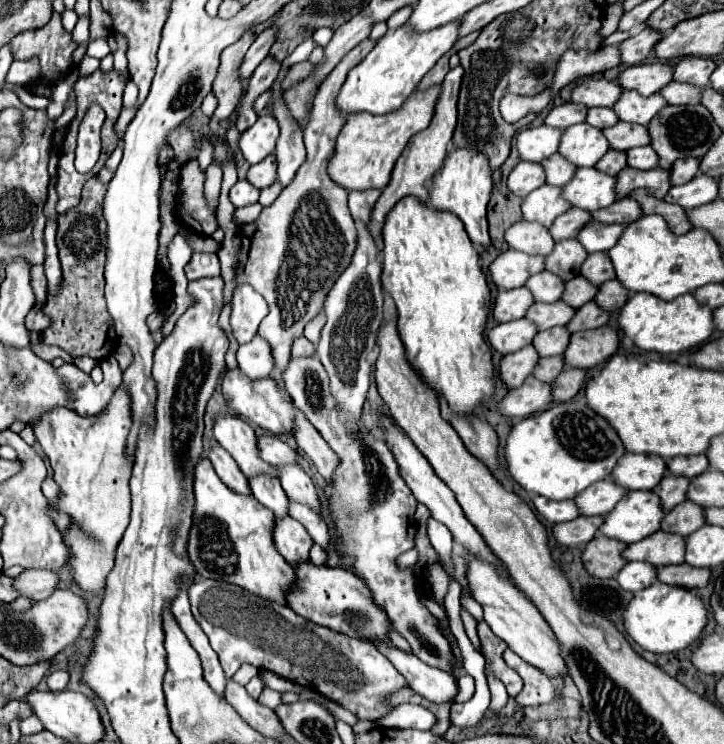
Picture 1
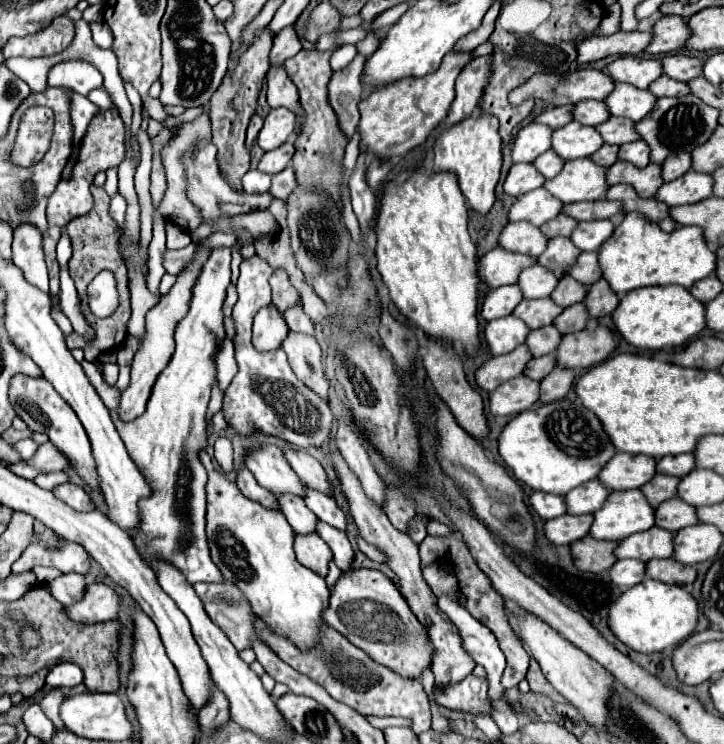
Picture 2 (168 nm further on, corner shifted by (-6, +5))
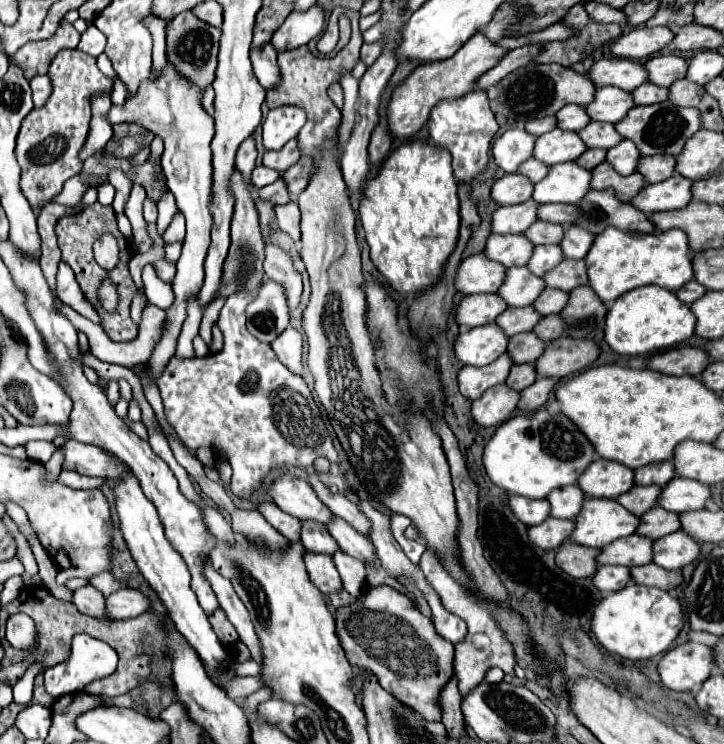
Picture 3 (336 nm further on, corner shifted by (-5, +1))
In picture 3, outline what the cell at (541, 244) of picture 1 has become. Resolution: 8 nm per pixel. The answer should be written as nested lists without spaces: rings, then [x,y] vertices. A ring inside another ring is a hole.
[[[489,235],[483,253],[505,267],[521,267],[529,261],[533,245],[523,235]]]

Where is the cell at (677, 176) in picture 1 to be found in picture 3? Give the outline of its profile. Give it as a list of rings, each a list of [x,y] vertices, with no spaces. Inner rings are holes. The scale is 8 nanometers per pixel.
[[[651,155],[641,157],[637,173],[643,175],[645,183],[659,183],[663,179],[669,179],[675,171],[675,157],[671,155]]]

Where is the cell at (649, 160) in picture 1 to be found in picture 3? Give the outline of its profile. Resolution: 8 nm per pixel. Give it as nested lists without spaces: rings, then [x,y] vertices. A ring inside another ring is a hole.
[[[623,139],[617,147],[607,149],[607,163],[619,173],[619,175],[631,175],[637,169],[637,161],[639,161],[639,151],[635,147],[635,143]]]

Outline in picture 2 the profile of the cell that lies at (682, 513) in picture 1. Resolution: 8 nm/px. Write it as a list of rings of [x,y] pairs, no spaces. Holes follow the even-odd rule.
[[[678,497],[668,499],[666,503],[660,503],[660,507],[656,509],[656,525],[672,533],[696,523],[698,523],[696,509]]]

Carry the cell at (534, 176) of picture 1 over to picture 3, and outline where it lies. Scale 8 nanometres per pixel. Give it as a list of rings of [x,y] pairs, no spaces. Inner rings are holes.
[[[511,173],[511,175],[505,175],[505,177],[497,179],[495,185],[493,185],[493,189],[491,189],[491,197],[499,205],[525,203],[527,199],[531,199],[531,195],[533,195],[531,181],[525,179],[519,173]]]

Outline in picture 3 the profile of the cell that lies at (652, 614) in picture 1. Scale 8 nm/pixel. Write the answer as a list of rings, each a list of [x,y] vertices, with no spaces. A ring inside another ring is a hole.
[[[627,585],[615,593],[609,593],[593,609],[591,631],[595,639],[611,653],[621,659],[641,661],[665,653],[683,627],[683,611],[677,597],[657,587]]]

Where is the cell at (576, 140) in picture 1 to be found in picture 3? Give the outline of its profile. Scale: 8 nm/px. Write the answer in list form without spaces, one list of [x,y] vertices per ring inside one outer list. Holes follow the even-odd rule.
[[[553,129],[545,135],[539,135],[535,141],[533,157],[545,163],[547,167],[557,165],[557,163],[567,163],[575,161],[583,151],[585,143],[579,139],[575,131],[563,131],[563,129]]]

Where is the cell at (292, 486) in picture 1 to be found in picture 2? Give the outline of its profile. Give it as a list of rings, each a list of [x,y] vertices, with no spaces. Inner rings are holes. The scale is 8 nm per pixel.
[[[312,487],[304,489],[304,501],[306,507],[320,519],[326,521],[328,525],[344,531],[346,529],[346,515],[344,511],[336,505],[336,501],[330,495],[324,495],[322,491],[316,491]]]

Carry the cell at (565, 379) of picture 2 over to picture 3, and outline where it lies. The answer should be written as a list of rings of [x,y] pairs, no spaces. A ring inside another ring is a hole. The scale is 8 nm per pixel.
[[[539,377],[531,387],[523,389],[523,391],[519,393],[521,399],[519,399],[517,409],[525,411],[525,413],[533,413],[533,411],[537,411],[537,409],[549,399],[549,393],[553,391],[555,383],[557,383],[557,381],[551,379],[551,377]]]

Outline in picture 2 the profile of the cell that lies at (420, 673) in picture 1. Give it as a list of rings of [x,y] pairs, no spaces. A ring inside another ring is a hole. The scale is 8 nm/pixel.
[[[468,675],[460,683],[450,683],[446,687],[434,685],[434,699],[438,705],[454,711],[466,713],[490,713],[488,683],[476,675]]]

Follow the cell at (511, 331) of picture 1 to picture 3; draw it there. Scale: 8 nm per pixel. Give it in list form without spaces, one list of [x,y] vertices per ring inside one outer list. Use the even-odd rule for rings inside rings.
[[[491,323],[459,333],[453,349],[463,365],[487,365],[505,353],[507,343],[507,335]]]

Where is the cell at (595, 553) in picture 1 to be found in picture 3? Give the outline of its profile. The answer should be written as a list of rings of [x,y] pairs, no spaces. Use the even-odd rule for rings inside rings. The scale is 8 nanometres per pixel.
[[[565,541],[555,555],[555,563],[571,577],[593,577],[593,571],[597,569],[595,557],[599,555],[599,549],[583,547],[577,543]]]

